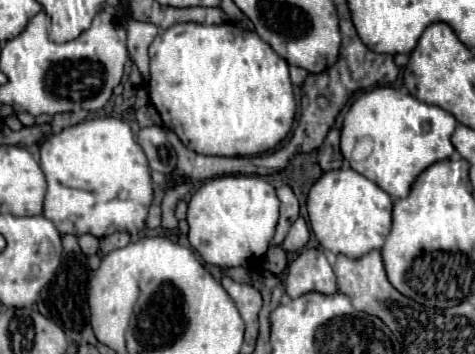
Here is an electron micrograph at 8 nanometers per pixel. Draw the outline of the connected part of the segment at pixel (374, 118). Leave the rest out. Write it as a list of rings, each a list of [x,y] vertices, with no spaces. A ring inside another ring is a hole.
[[[375,87],[359,95],[347,111],[341,129],[341,151],[357,173],[379,185],[393,199],[399,199],[407,197],[413,179],[425,167],[453,155],[455,147],[451,145],[451,135],[455,127],[457,119],[451,113],[445,113],[441,107],[423,103],[393,87]],[[363,139],[369,139],[373,149],[367,157],[357,159],[355,147]]]

